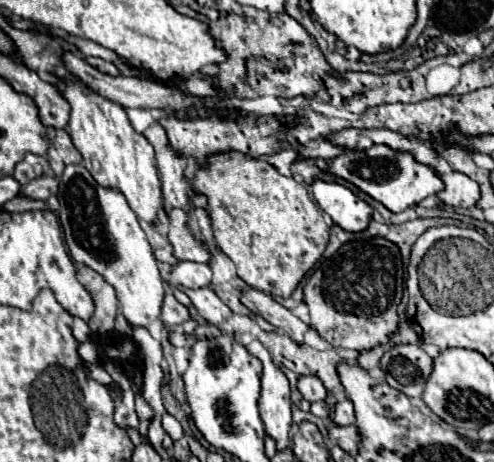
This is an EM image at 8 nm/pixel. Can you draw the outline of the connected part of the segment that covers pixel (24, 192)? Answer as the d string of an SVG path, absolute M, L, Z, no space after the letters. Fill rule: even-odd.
M36 178L34 182L28 182L20 188L20 196L24 198L32 198L32 200L48 200L50 194L58 192L58 180L56 178Z

